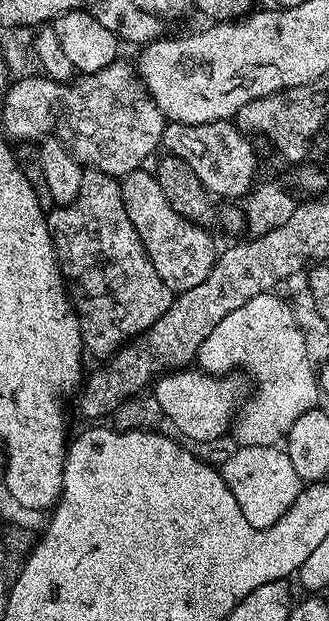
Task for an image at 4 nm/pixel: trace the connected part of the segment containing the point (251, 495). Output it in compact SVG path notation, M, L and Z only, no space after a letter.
M241 445L219 465L221 477L231 487L235 503L247 515L247 523L256 529L267 529L284 518L285 512L301 494L303 480L296 473L284 448L277 445Z

